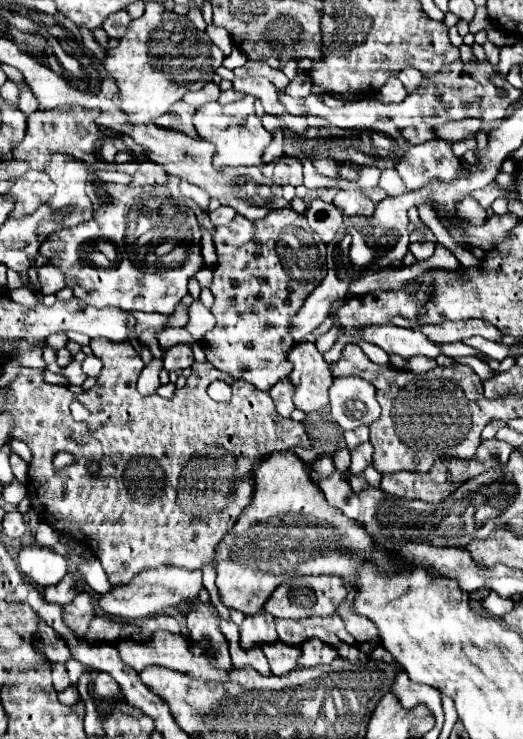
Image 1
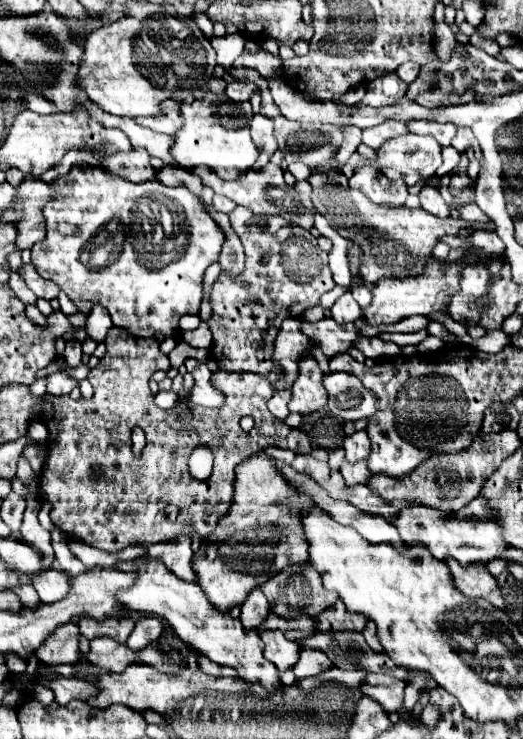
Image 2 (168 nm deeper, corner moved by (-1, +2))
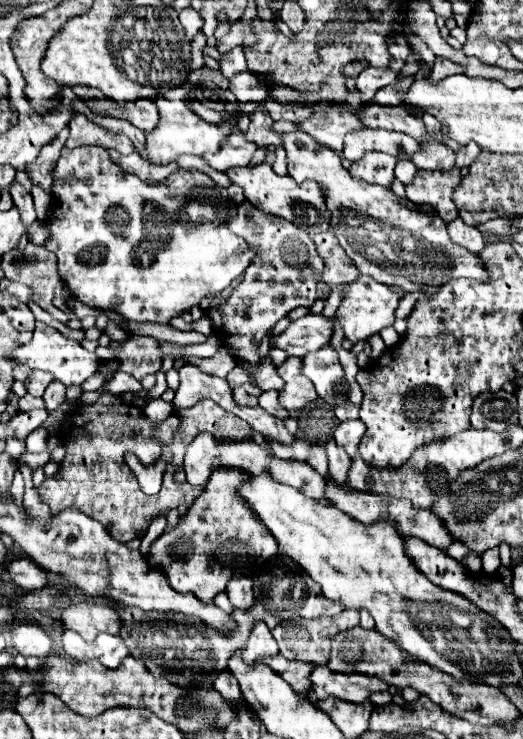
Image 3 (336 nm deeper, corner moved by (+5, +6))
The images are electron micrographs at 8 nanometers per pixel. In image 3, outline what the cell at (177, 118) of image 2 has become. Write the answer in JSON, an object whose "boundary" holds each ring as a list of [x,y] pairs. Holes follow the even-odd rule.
{"boundary":[[[150,100],[122,104],[112,110],[112,116],[130,122],[132,126],[140,128],[142,132],[152,132],[152,128],[156,128],[156,124],[158,124],[158,110],[156,110],[154,102],[150,102]]]}

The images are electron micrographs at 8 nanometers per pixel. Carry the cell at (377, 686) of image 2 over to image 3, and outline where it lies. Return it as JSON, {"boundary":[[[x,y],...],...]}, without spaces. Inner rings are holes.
{"boundary":[[[316,666],[310,674],[312,680],[312,692],[316,698],[340,698],[348,702],[364,702],[368,700],[370,692],[380,692],[388,690],[388,684],[370,678],[370,676],[346,676],[346,674],[330,670],[326,666]]]}

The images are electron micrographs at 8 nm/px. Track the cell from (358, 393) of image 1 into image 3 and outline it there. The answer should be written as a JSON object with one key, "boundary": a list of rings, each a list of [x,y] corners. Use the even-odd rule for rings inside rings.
{"boundary":[[[332,344],[322,346],[302,358],[302,374],[312,380],[318,396],[330,406],[342,404],[348,394],[348,382],[338,360],[338,352]]]}

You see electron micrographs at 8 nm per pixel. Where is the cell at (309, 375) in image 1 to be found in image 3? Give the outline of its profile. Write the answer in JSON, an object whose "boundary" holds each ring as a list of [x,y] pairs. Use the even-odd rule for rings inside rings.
{"boundary":[[[286,358],[276,372],[284,380],[284,388],[280,390],[280,404],[288,412],[302,410],[306,404],[318,398],[312,382],[300,372],[300,358]]]}

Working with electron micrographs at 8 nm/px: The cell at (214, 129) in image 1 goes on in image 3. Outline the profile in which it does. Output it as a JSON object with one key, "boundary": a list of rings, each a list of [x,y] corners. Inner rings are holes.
{"boundary":[[[172,88],[172,90],[164,90],[154,96],[154,104],[158,108],[160,120],[158,120],[158,126],[150,134],[146,134],[146,146],[140,152],[148,160],[152,158],[154,164],[170,164],[180,154],[204,156],[208,152],[216,152],[216,150],[220,150],[222,138],[226,138],[230,134],[228,122],[210,124],[210,122],[202,120],[200,116],[196,116],[188,108],[188,104],[182,100],[182,92],[184,92],[184,88]]]}

